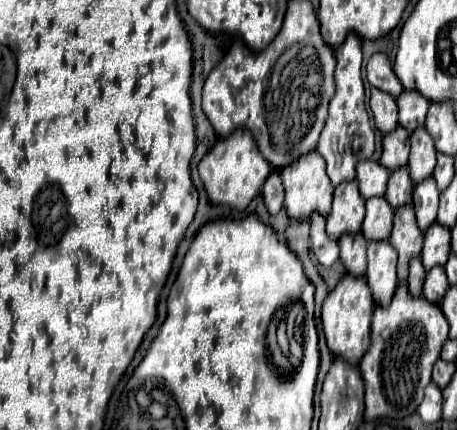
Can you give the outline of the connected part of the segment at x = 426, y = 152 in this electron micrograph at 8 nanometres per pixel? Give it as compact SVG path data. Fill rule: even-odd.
M425 128L411 132L411 154L409 154L409 172L411 180L419 182L433 174L435 168L435 146Z

